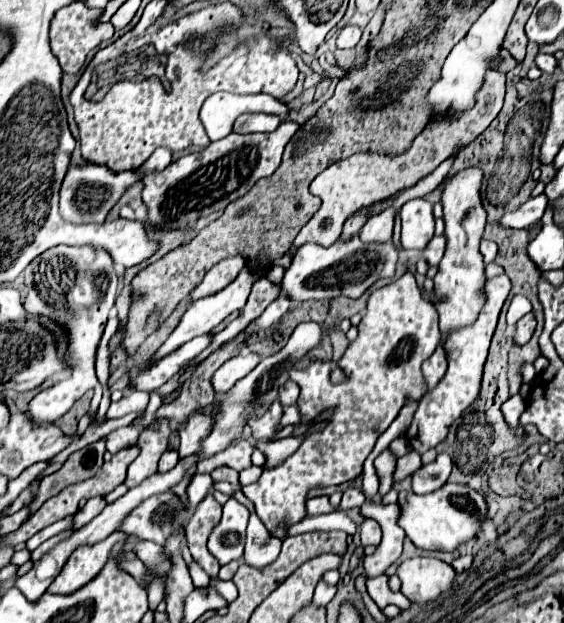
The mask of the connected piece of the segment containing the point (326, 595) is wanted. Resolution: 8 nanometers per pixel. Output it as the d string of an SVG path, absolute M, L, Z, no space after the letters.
M320 581L320 583L318 583L318 587L316 587L314 605L316 605L316 607L324 607L324 605L334 597L334 593L336 593L336 589L334 589L334 587L328 587L328 585L324 585L324 581Z

